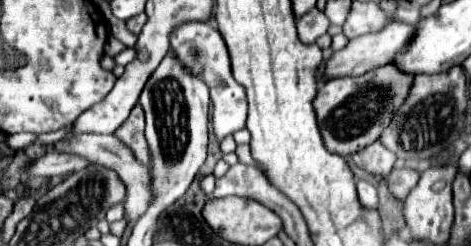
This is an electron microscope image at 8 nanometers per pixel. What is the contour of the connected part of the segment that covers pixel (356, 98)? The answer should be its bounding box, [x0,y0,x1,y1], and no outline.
[313,65,415,157]

